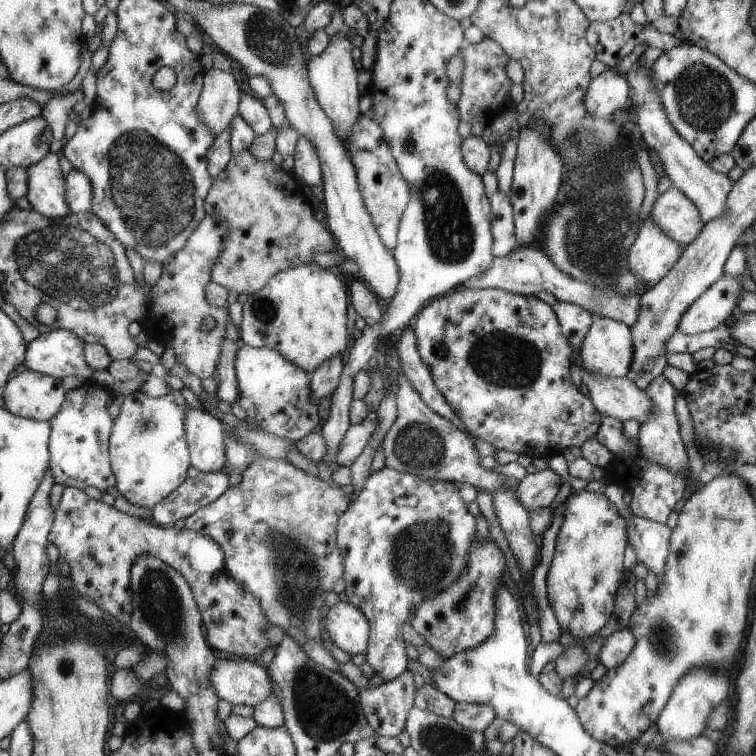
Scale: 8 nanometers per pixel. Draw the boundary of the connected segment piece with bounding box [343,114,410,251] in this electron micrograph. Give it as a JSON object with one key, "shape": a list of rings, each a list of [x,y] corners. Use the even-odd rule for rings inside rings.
{"shape":[[[364,114],[352,128],[350,142],[343,144],[355,163],[356,174],[359,179],[359,187],[363,193],[364,204],[368,214],[371,214],[372,222],[383,239],[384,246],[393,251],[399,236],[399,224],[404,209],[410,200],[410,188],[404,176],[400,174],[399,164],[391,152],[387,140],[384,138],[383,127],[380,122],[370,120]]]}

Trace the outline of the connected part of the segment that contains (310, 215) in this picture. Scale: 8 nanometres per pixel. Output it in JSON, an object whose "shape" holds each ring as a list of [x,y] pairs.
{"shape":[[[249,149],[232,154],[226,168],[215,176],[204,202],[207,216],[217,217],[220,222],[226,220],[228,224],[228,236],[224,236],[224,250],[220,252],[212,268],[211,282],[238,294],[254,294],[282,270],[303,264],[317,264],[314,257],[318,252],[340,253],[335,235],[328,228],[328,222],[323,219],[323,214],[316,211],[316,206],[312,206],[312,198],[304,193],[304,186],[305,183],[293,170],[284,170],[272,160],[262,162],[251,155]]]}

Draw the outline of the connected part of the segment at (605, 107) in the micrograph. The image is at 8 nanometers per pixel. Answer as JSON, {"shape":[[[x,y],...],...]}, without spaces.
{"shape":[[[616,67],[606,68],[591,80],[584,106],[587,106],[588,112],[594,118],[606,118],[618,108],[622,108],[628,96],[630,96],[630,86],[624,74],[618,72]]]}

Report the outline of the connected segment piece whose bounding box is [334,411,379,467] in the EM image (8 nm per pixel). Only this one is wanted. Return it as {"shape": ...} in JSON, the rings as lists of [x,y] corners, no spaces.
{"shape":[[[370,411],[360,424],[348,428],[340,443],[340,448],[338,448],[336,460],[334,460],[336,466],[352,466],[354,464],[356,458],[362,454],[364,447],[368,444],[368,440],[372,438],[378,421],[377,411]]]}

